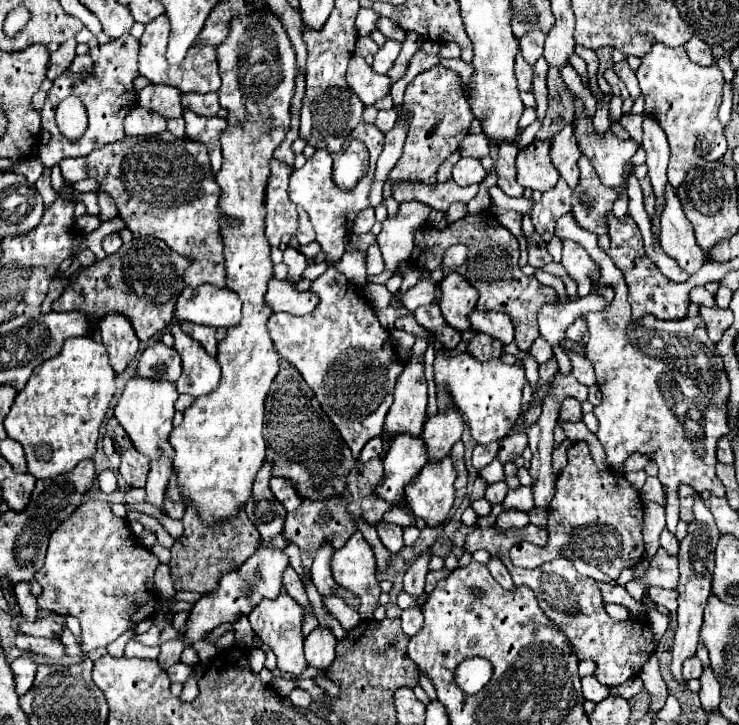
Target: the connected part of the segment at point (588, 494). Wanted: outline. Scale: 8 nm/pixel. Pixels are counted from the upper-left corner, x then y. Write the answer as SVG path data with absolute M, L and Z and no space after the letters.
M585 441L573 443L569 449L569 463L557 477L555 497L549 505L549 543L539 549L537 545L515 545L511 549L513 565L533 569L555 557L559 549L569 549L573 557L601 569L607 577L617 579L623 569L633 569L643 557L643 503L639 491L615 471L601 471Z

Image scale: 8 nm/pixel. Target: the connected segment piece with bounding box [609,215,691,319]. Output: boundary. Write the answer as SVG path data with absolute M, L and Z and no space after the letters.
M625 215L621 221L615 217L609 217L609 231L611 231L609 255L613 257L615 265L625 275L625 281L629 285L629 303L631 303L635 317L651 313L659 319L683 319L687 313L687 305L689 305L691 283L689 281L673 283L661 275L657 265L647 257L641 233L637 229L637 223L629 215Z

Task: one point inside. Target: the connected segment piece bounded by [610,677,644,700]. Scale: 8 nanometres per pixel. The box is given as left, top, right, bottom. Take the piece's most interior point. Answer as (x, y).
(632, 686)

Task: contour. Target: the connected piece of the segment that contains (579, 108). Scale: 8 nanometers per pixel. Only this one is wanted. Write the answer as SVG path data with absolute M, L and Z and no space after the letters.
M571 93L571 99L573 99L573 109L575 109L573 125L575 125L575 135L577 135L581 153L589 157L589 161L591 161L593 169L597 171L601 183L607 185L607 187L611 187L611 189L615 189L615 193L621 197L625 193L625 189L623 189L623 185L625 185L625 177L623 177L625 165L627 165L627 161L631 161L633 153L637 151L637 147L640 147L640 144L633 141L633 139L621 140L614 138L611 136L611 129L605 131L605 133L601 133L601 135L597 135L595 127L593 127L593 117L585 113L583 101L577 95L573 95L573 93Z

